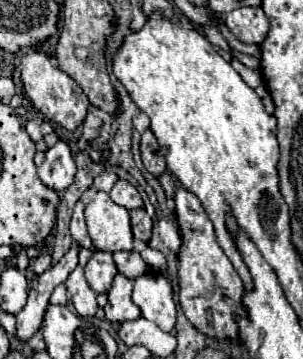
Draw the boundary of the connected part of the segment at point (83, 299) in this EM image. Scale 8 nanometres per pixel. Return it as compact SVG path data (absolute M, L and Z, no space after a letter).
M80 265L68 275L68 279L64 281L64 285L68 287L70 299L74 303L74 309L78 311L78 315L92 317L96 313L96 309L98 309L98 305L96 305L96 293L88 287L86 277L84 277L84 269Z

